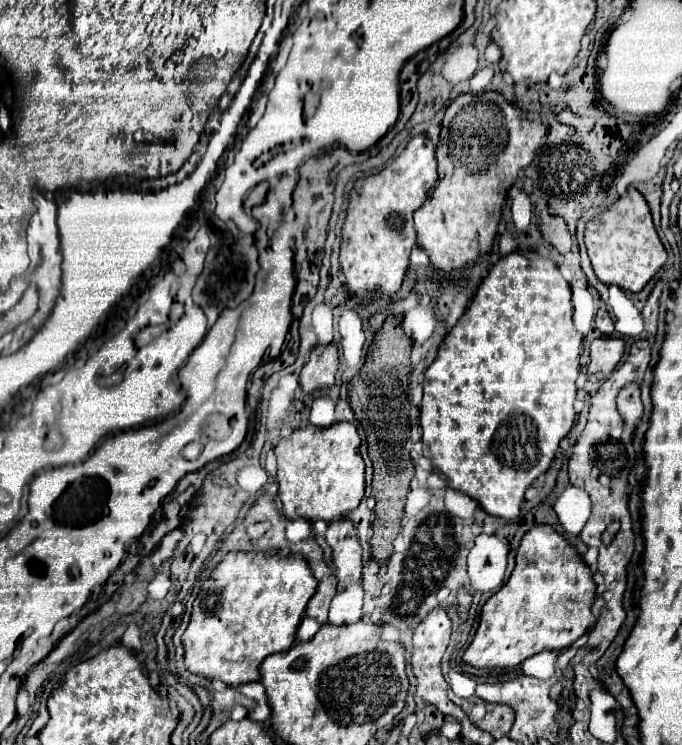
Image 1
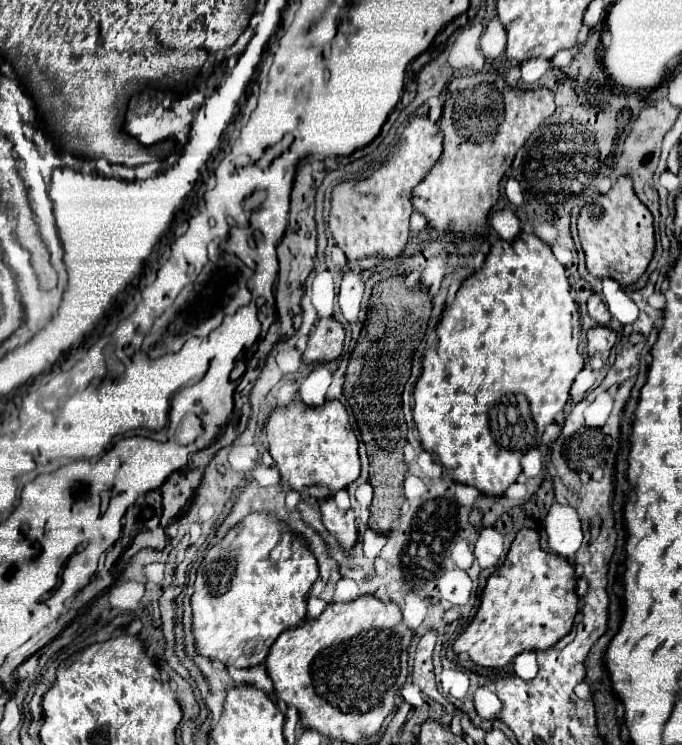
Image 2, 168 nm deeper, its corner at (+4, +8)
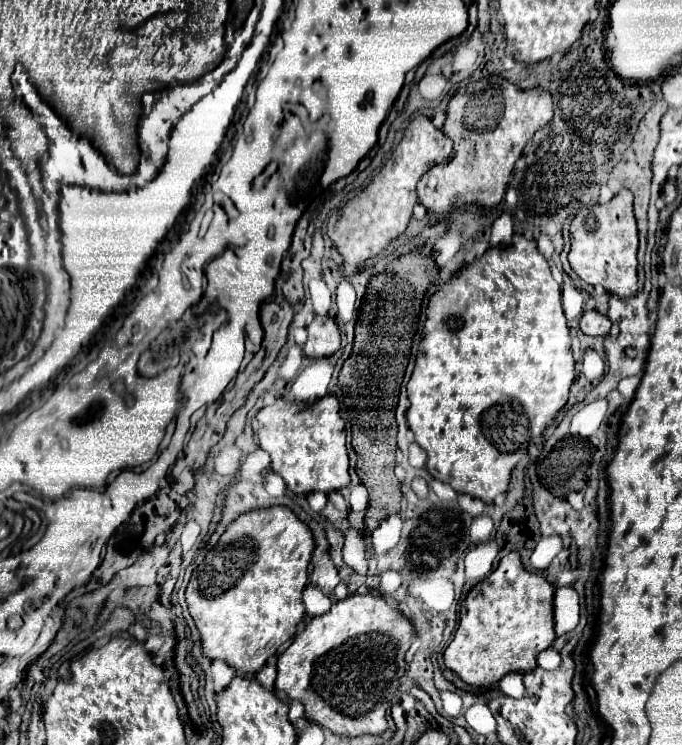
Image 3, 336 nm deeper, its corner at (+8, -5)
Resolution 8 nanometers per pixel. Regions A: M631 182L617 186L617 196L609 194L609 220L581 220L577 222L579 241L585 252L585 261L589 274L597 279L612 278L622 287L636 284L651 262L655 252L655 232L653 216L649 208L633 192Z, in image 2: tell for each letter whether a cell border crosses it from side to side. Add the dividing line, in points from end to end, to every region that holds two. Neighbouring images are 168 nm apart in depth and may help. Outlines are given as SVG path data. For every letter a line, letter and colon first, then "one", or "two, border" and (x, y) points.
A: one

